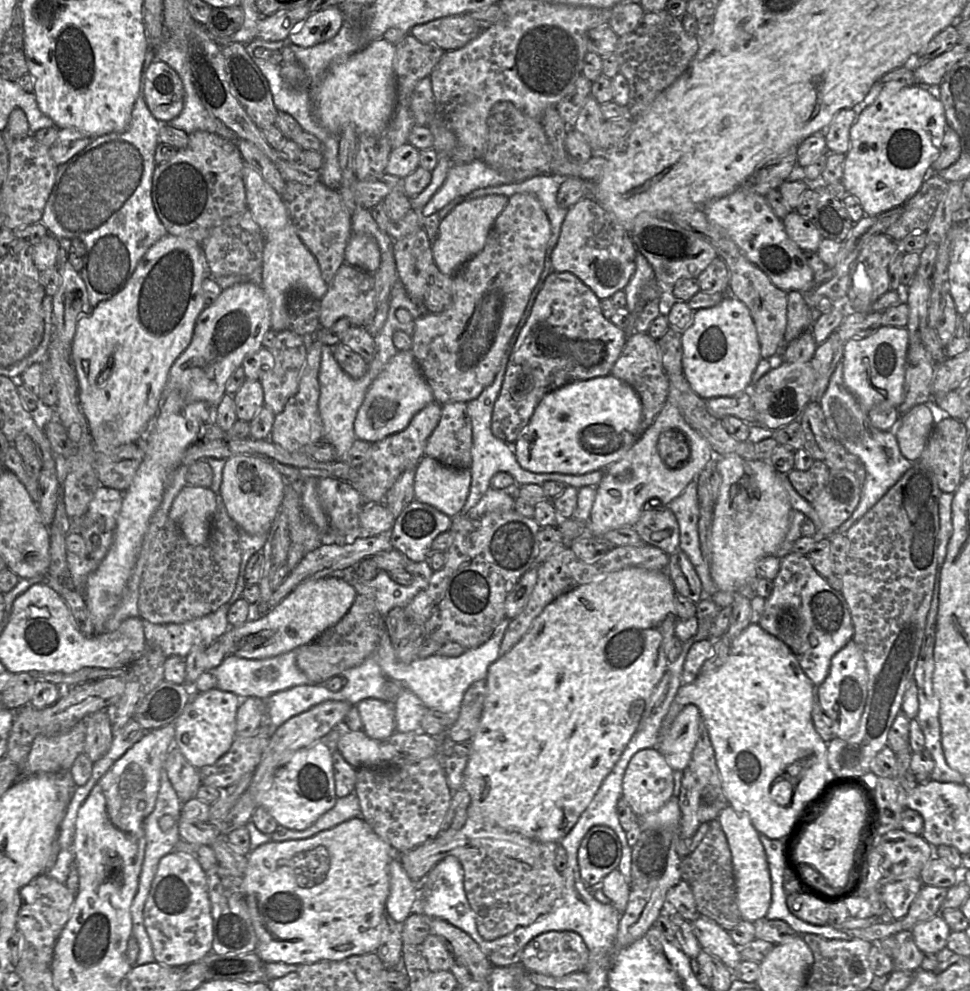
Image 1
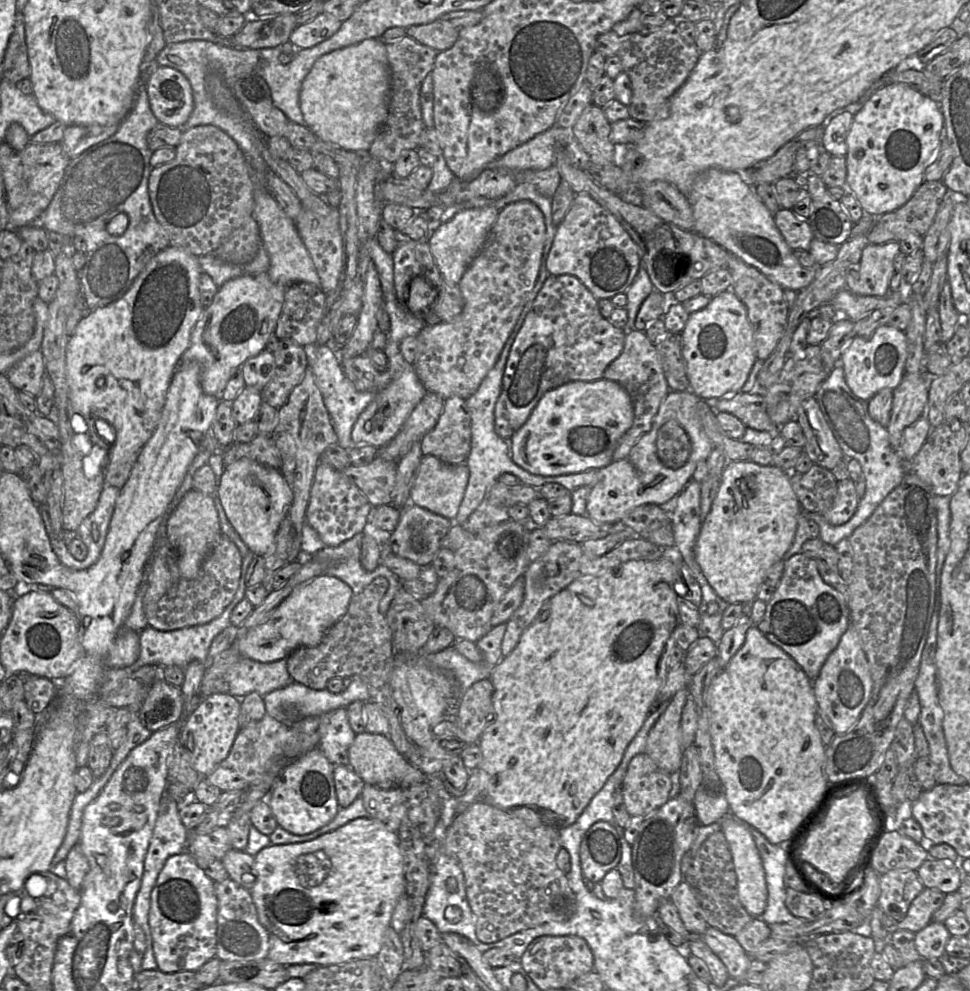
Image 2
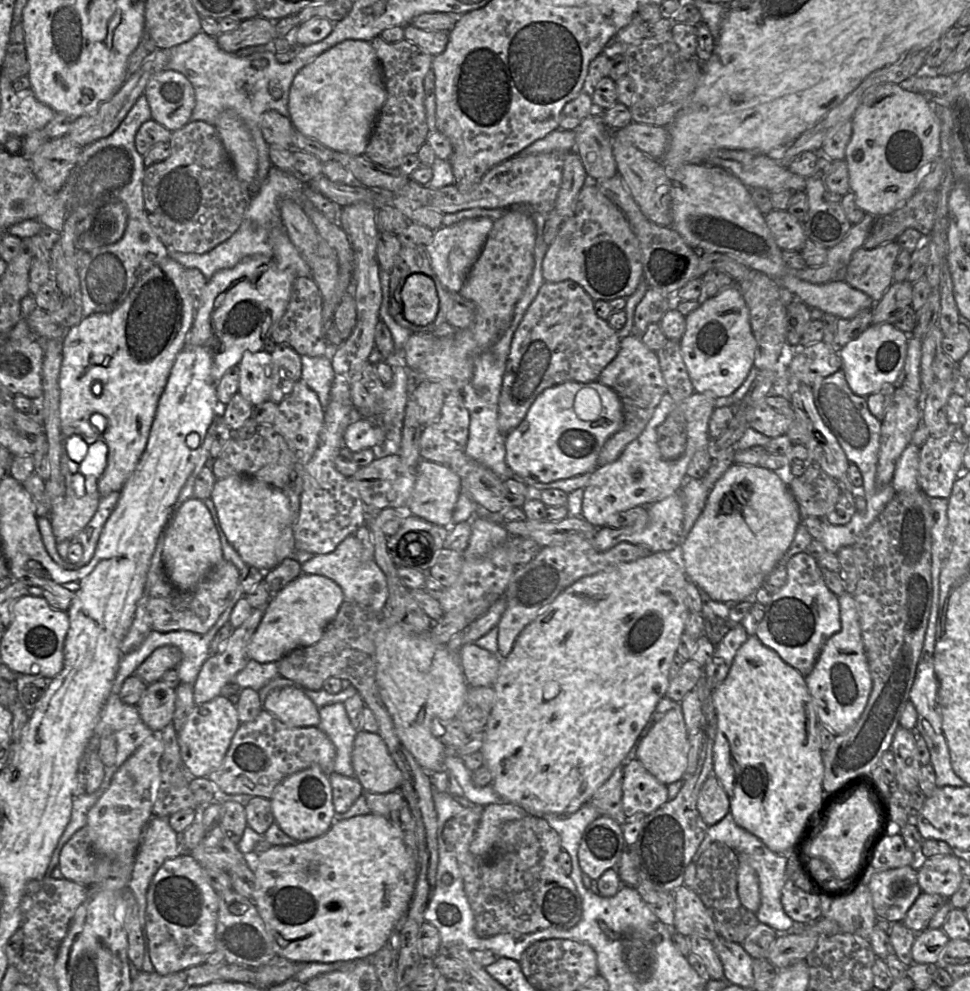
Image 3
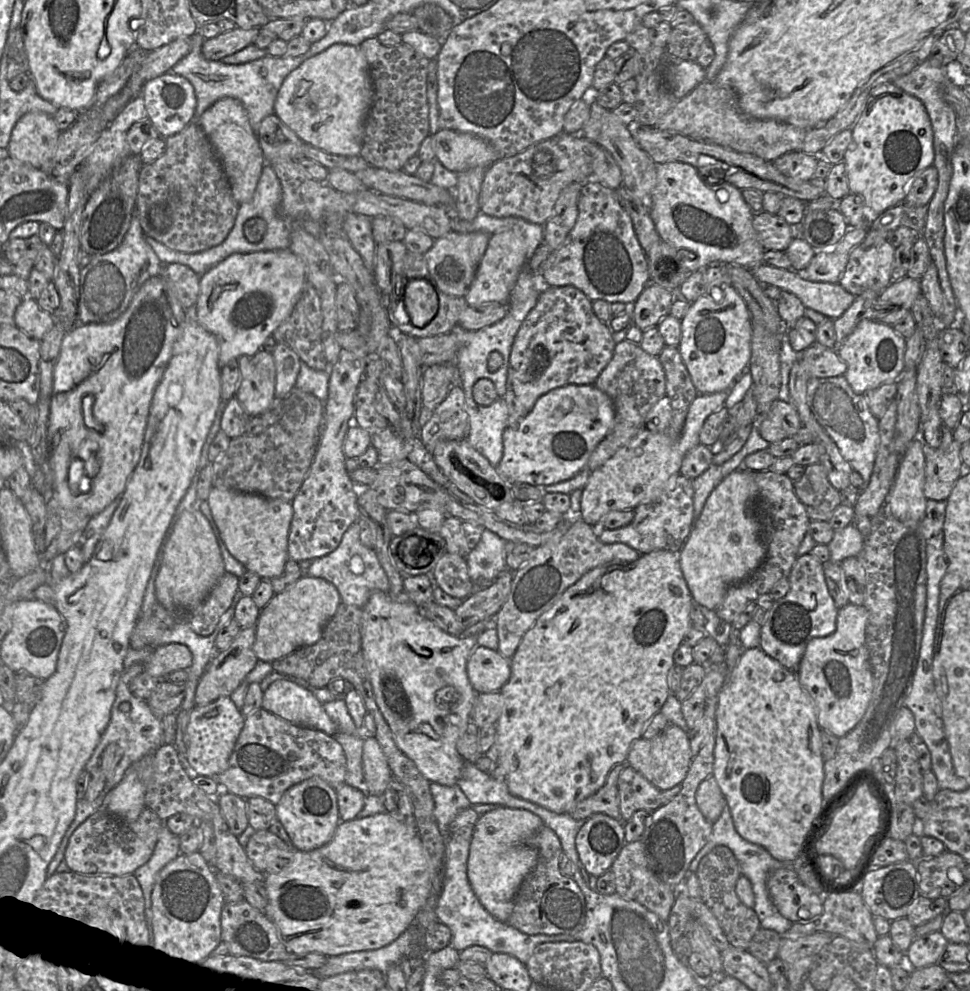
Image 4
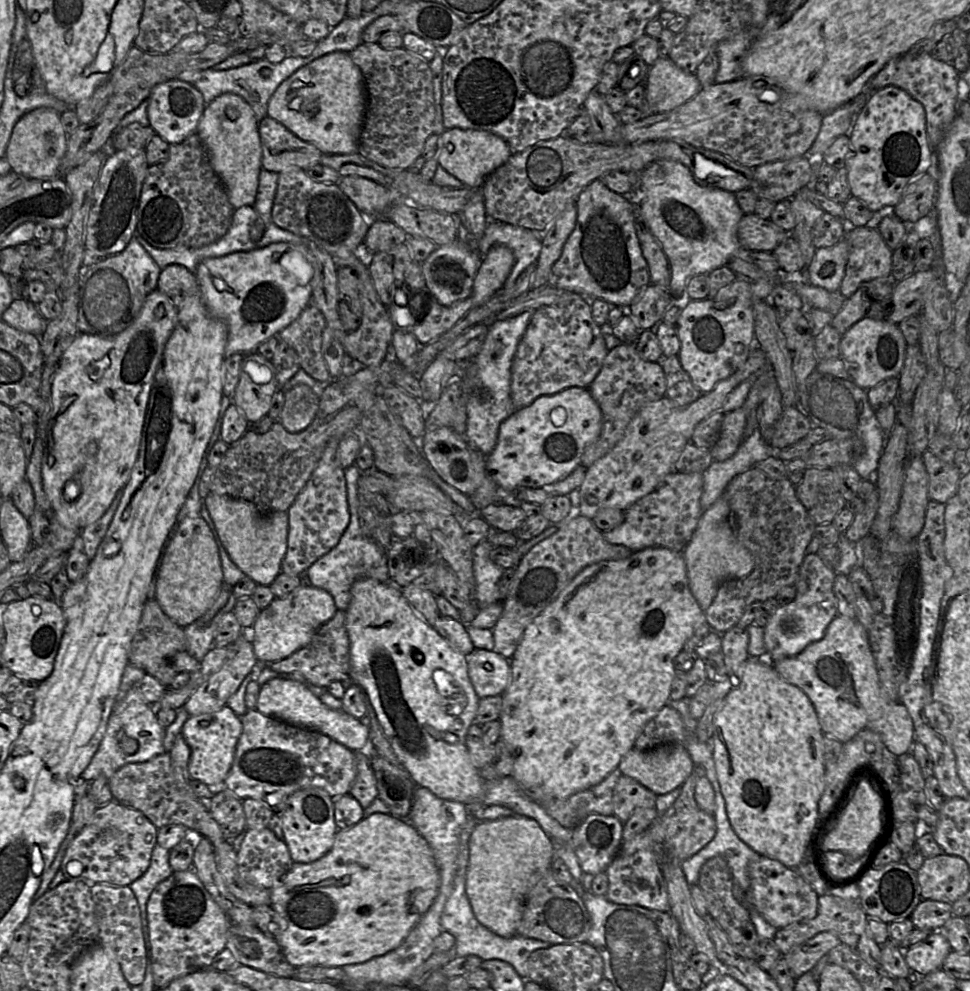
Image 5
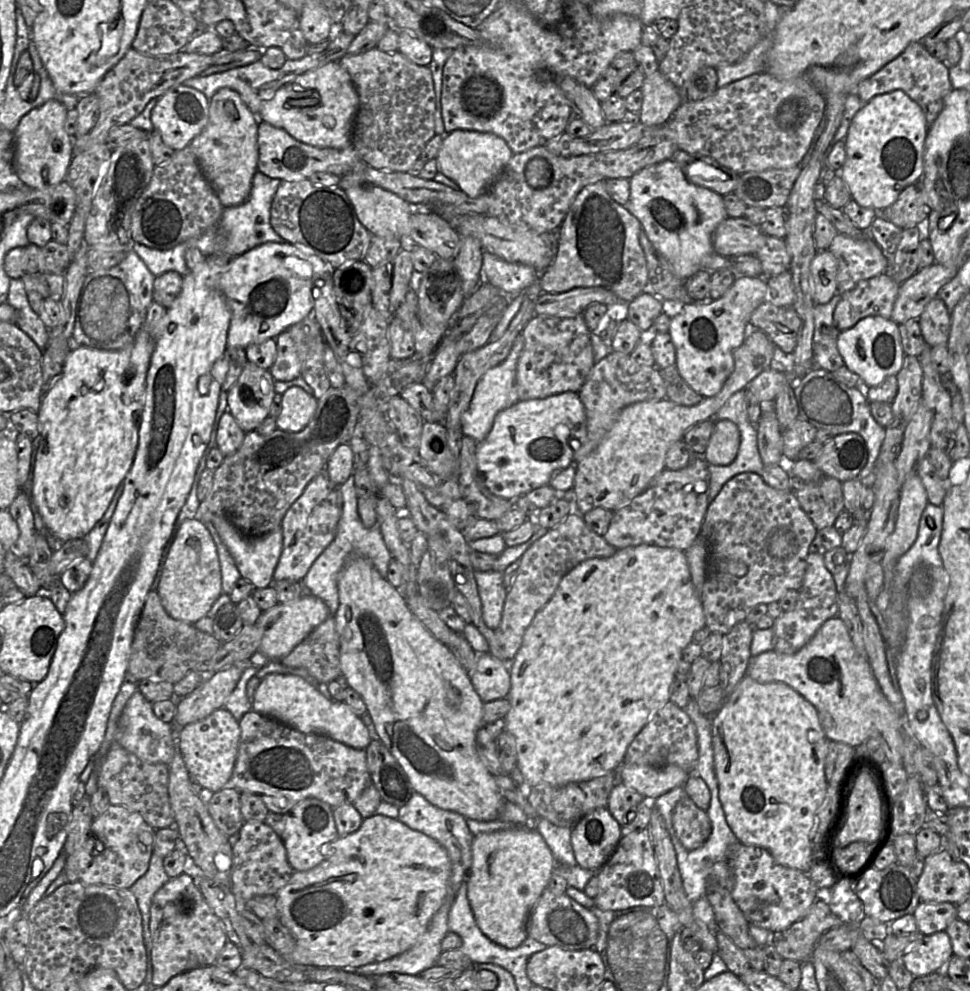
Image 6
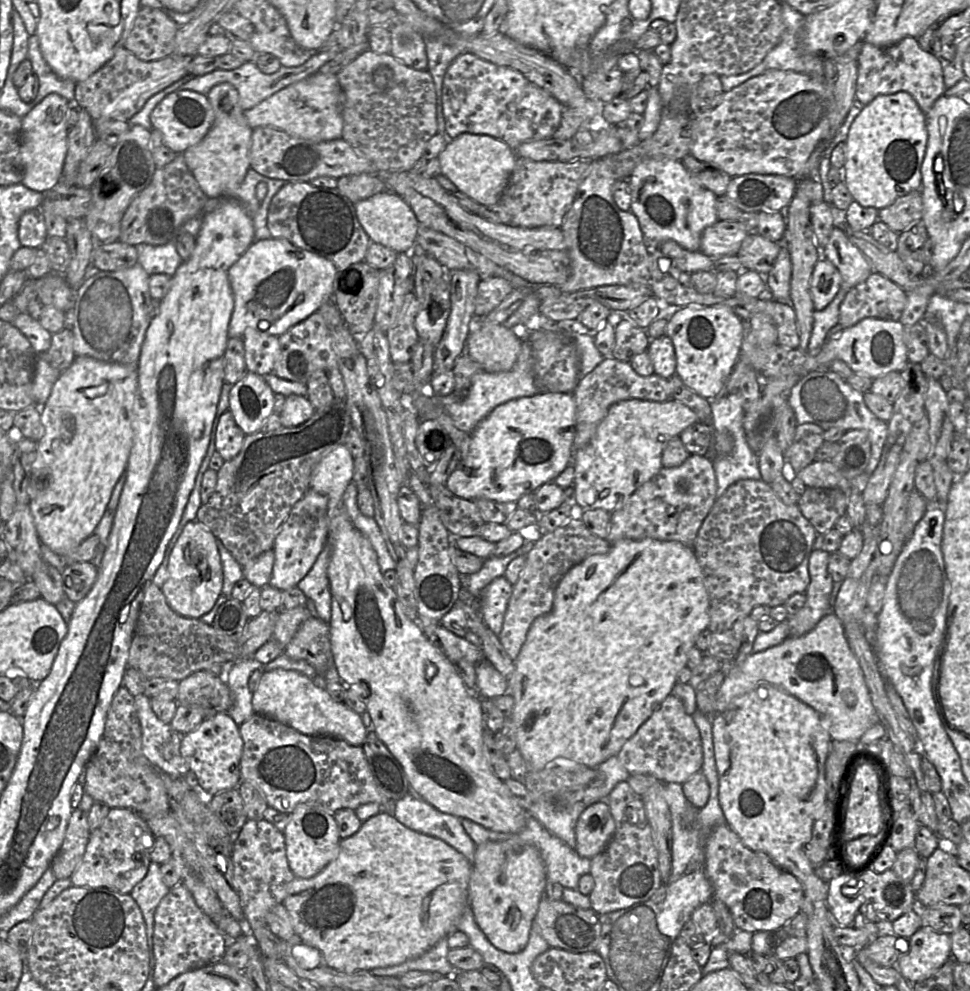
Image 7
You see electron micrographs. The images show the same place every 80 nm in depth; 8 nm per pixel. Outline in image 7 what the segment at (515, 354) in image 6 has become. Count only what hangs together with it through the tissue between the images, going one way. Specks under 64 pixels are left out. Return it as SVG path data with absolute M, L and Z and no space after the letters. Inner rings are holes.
M528 337L522 340L521 350L513 367L508 371L490 373L479 371L471 378L466 397L459 397L453 391L446 396L434 396L451 416L457 429L471 434L477 425L497 406L508 401L539 393L532 372L532 357Z

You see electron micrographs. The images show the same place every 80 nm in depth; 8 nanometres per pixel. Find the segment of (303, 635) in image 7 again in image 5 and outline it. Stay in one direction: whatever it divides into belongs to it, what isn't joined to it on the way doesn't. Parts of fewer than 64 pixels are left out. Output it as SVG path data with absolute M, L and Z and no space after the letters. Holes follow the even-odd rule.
M336 610L334 616L324 623L315 633L311 642L287 658L269 664L277 673L299 673L313 685L325 687L334 681L348 680L358 686L352 677L350 642L346 629L345 610Z

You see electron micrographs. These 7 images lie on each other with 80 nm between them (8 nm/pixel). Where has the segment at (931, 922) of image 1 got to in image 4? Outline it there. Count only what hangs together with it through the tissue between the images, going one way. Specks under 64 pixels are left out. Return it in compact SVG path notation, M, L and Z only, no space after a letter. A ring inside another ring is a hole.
M940 931L916 938L906 952L906 963L911 969L938 964L948 944Z

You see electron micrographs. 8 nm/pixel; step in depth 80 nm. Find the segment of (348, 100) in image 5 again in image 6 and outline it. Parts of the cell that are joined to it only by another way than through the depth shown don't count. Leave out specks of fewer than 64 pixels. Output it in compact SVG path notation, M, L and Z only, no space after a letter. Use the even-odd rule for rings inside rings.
M332 61L309 70L280 87L271 98L263 102L256 116L259 121L285 130L300 142L315 147L344 149L352 145L352 131L358 109L359 96L349 73L338 61Z

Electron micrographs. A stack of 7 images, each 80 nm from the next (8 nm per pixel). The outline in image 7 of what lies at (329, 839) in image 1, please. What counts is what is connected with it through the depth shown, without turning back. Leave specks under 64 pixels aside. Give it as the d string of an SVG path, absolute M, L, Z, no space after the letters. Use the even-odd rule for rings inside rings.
M382 810L363 822L361 828L354 835L340 840L337 857L322 871L307 879L294 877L282 904L289 914L296 936L304 944L316 948L328 967L348 974L356 971L370 971L374 968L396 966L407 960L417 958L442 938L458 931L456 930L458 921L469 905L469 880L472 869L472 865L463 855L442 840L413 831L397 821L393 815Z

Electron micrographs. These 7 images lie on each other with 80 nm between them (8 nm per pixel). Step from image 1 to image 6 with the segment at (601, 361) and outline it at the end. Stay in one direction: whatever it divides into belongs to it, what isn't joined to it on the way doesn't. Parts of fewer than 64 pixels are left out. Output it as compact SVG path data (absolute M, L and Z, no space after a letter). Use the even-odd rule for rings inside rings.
M582 314L559 318L534 315L522 330L524 345L516 366L518 399L545 398L567 391L578 392L595 364L591 332Z

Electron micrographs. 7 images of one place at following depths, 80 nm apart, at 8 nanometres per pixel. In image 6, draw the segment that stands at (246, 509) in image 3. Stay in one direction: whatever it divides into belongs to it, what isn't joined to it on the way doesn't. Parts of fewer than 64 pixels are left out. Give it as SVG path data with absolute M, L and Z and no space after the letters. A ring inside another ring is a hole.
M215 517L212 523L233 557L241 577L252 583L255 589L262 589L272 585L274 582L274 571L283 548L281 527L260 537L249 537L243 535L225 517Z

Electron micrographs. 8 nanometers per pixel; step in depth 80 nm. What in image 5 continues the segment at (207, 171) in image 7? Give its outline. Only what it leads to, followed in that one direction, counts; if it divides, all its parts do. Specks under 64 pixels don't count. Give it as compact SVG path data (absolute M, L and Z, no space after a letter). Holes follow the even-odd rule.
M223 93L206 105L196 129L209 162L222 180L228 200L235 208L255 201L259 173L262 168L262 148L258 121L250 105L239 95Z

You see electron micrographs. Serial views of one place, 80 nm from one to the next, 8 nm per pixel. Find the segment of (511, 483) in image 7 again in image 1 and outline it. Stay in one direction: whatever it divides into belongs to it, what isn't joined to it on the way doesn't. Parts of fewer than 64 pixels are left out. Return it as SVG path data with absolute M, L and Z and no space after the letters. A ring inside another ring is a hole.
M610 373L547 393L512 445L519 465L533 473L583 475L621 459L641 435L642 405L627 383Z

